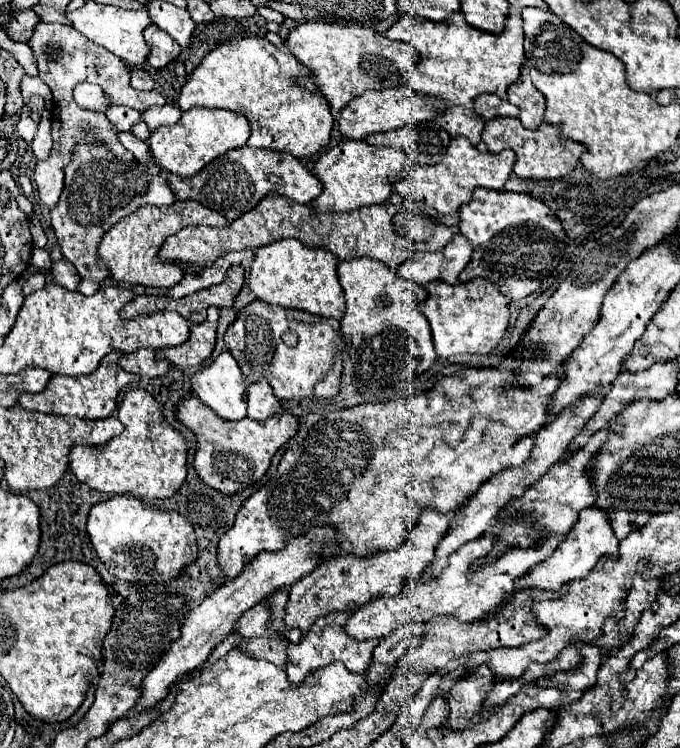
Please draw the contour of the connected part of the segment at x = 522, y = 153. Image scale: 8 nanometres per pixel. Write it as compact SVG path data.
M496 117L486 121L482 131L482 141L486 143L490 153L498 153L502 149L514 149L516 163L514 173L522 179L560 179L566 177L580 161L580 155L586 151L586 145L564 139L558 125L542 123L538 129L530 131L522 127L522 123L514 117Z

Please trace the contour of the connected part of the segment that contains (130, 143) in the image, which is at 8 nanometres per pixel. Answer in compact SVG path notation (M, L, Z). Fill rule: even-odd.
M132 131L122 133L122 135L120 135L120 143L122 143L122 145L126 145L126 149L130 149L130 151L134 153L134 157L138 159L138 163L154 165L154 157L152 157L152 153L150 153L148 145L146 145L142 139L134 137L134 135L132 135Z

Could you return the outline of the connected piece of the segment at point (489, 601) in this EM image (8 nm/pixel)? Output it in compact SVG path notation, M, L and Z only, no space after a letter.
M486 533L486 535L478 537L476 541L462 545L456 553L450 555L450 565L434 581L418 583L416 587L404 585L402 591L394 597L376 597L374 601L370 601L370 605L362 605L356 613L350 615L350 619L346 623L348 635L352 635L358 641L374 639L374 637L382 639L390 631L398 629L400 625L406 625L410 621L430 621L436 615L456 615L464 623L476 621L476 619L484 617L486 613L496 611L498 605L502 605L502 601L506 597L512 597L512 593L516 591L514 581L524 577L534 565L540 565L542 561L546 561L554 553L558 543L562 543L566 539L566 535L554 533L554 535L540 537L534 547L526 547L526 549L510 547L496 561L480 565L478 569L472 571L474 559L486 557L494 549L496 539L498 539L498 535Z

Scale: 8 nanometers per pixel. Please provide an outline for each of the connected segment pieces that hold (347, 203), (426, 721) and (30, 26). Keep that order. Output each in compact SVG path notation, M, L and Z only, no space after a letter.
M344 139L336 147L324 151L312 169L324 185L322 193L312 201L312 207L320 213L348 213L362 207L384 203L392 193L392 185L402 177L406 163L406 155L398 149L374 147L366 141Z
M436 697L432 701L432 705L428 707L426 715L422 717L422 723L420 723L420 731L428 731L428 729L436 729L440 725L444 725L450 717L450 707L448 707L448 701L446 697Z
M22 9L22 11L16 11L14 17L6 23L6 33L10 39L14 41L30 41L32 37L32 31L34 31L34 25L38 23L38 15L32 11L32 9Z

